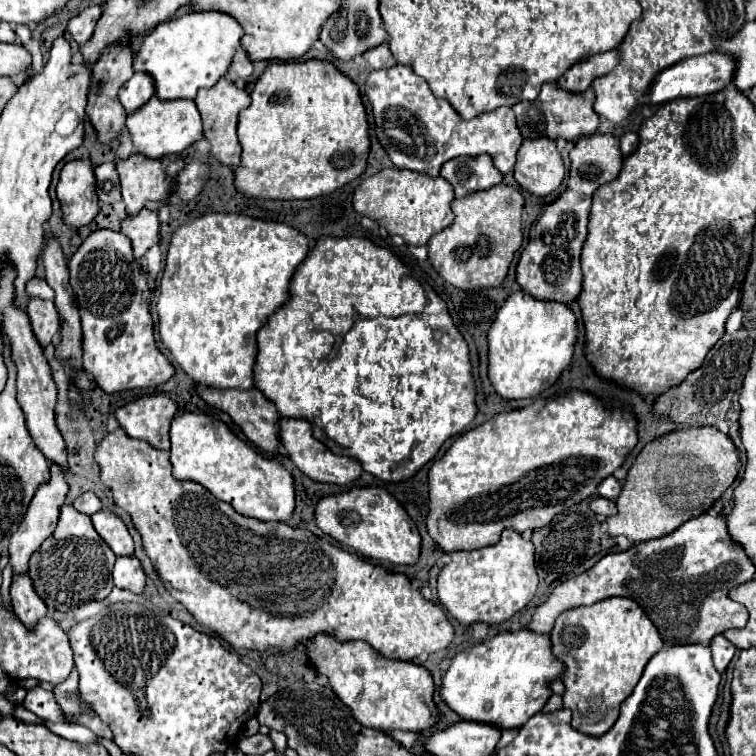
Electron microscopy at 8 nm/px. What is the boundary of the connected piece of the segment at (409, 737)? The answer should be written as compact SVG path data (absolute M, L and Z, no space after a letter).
M393 730L393 732L389 732L389 736L395 740L395 742L399 742L401 746L405 746L405 748L413 748L415 744L417 744L417 736L413 734L413 732L403 732L403 730Z

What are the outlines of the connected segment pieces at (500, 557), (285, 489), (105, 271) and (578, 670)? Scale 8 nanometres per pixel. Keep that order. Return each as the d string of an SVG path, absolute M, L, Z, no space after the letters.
M507 528L503 530L501 540L493 546L473 552L451 552L451 562L437 578L437 590L439 602L461 624L501 624L527 606L537 590L535 548L517 530Z
M181 412L171 422L171 464L177 480L191 480L207 488L215 498L231 504L239 514L257 520L285 522L293 516L293 476L277 460L257 452L239 440L227 424L207 414Z
M113 230L91 232L71 256L69 274L83 326L83 366L97 386L115 394L165 384L175 368L155 344L149 314L151 292L141 264L133 258L129 238Z
M607 598L593 606L573 608L567 610L567 614L561 614L551 632L551 652L565 664L565 670L561 672L561 680L565 684L563 706L573 712L571 726L587 736L603 736L615 724L619 716L619 706L637 686L645 664L661 648L663 640L653 622L635 602L627 598Z

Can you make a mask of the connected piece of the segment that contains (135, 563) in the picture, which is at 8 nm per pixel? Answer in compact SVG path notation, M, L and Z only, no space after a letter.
M135 556L117 558L111 574L117 588L125 588L135 594L141 594L145 588L145 572L141 568L141 562Z

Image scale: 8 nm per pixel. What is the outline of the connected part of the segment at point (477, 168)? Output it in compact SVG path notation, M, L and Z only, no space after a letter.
M481 154L477 158L453 158L445 162L441 176L453 184L455 198L477 190L487 190L503 180L501 172L493 166L487 154Z

